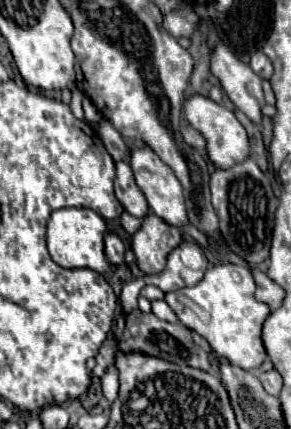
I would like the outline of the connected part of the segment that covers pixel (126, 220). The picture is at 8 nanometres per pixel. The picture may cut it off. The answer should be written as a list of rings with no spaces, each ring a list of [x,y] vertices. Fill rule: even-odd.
[[[123,211],[123,213],[121,213],[121,225],[123,225],[123,229],[125,229],[129,235],[133,235],[137,229],[141,229],[141,219],[137,219],[137,217],[129,215],[127,211]]]

